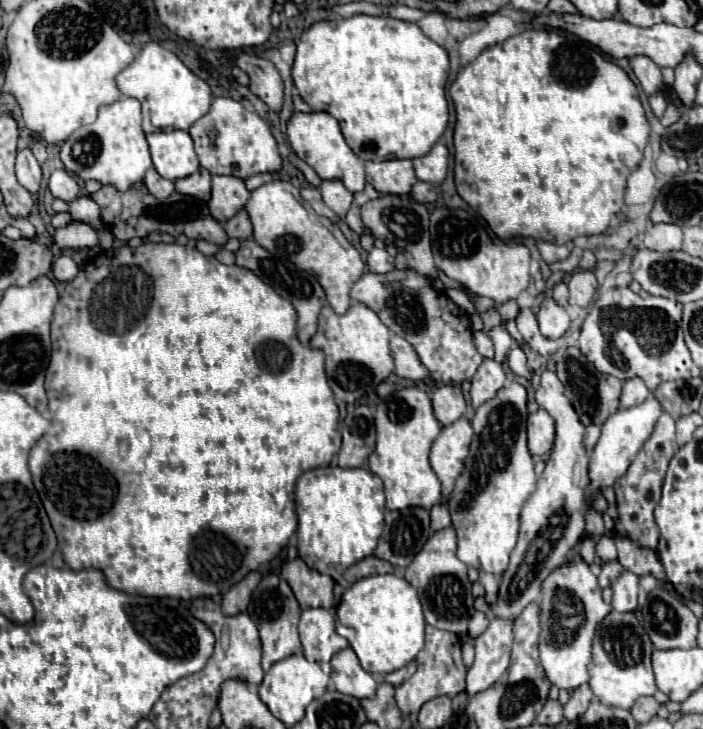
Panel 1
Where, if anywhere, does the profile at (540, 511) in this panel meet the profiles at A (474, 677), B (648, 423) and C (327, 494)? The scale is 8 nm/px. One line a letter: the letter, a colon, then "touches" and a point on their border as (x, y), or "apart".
A: touches (500, 618)
B: touches (588, 477)
C: apart

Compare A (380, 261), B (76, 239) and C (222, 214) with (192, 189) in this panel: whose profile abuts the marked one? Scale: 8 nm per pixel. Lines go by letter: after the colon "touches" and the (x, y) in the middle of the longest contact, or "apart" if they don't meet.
A: apart
B: apart
C: touches (211, 188)

